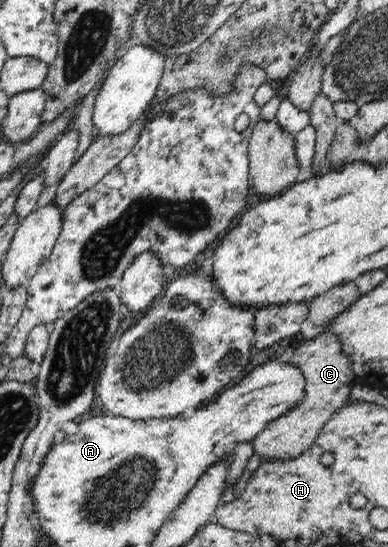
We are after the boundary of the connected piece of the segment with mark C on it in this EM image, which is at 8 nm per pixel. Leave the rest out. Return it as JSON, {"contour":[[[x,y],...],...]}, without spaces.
{"contour":[[[325,332],[320,333],[312,340],[303,340],[290,348],[293,358],[287,363],[297,365],[305,377],[305,398],[303,403],[293,410],[271,420],[267,428],[252,440],[252,450],[259,456],[260,462],[273,462],[273,460],[289,460],[297,458],[305,450],[311,448],[323,425],[331,416],[343,407],[349,398],[349,391],[355,385],[355,373],[351,370],[351,363],[341,350],[341,343],[337,335]]]}

